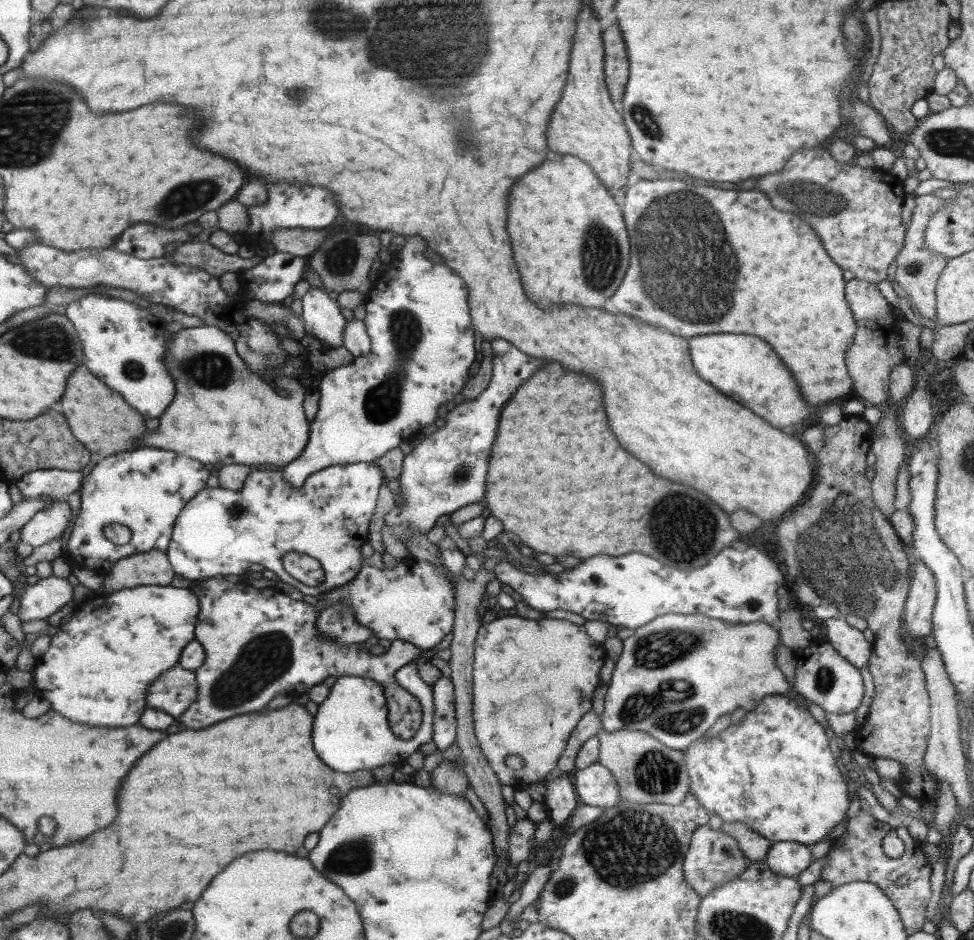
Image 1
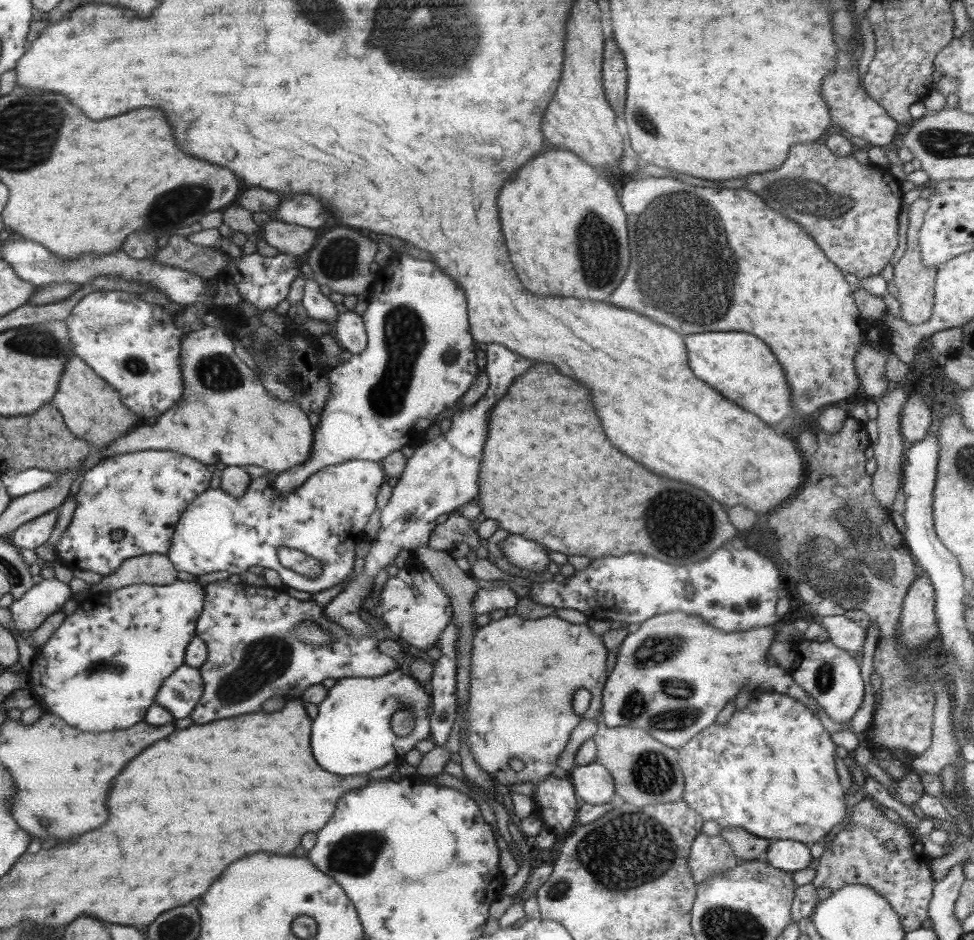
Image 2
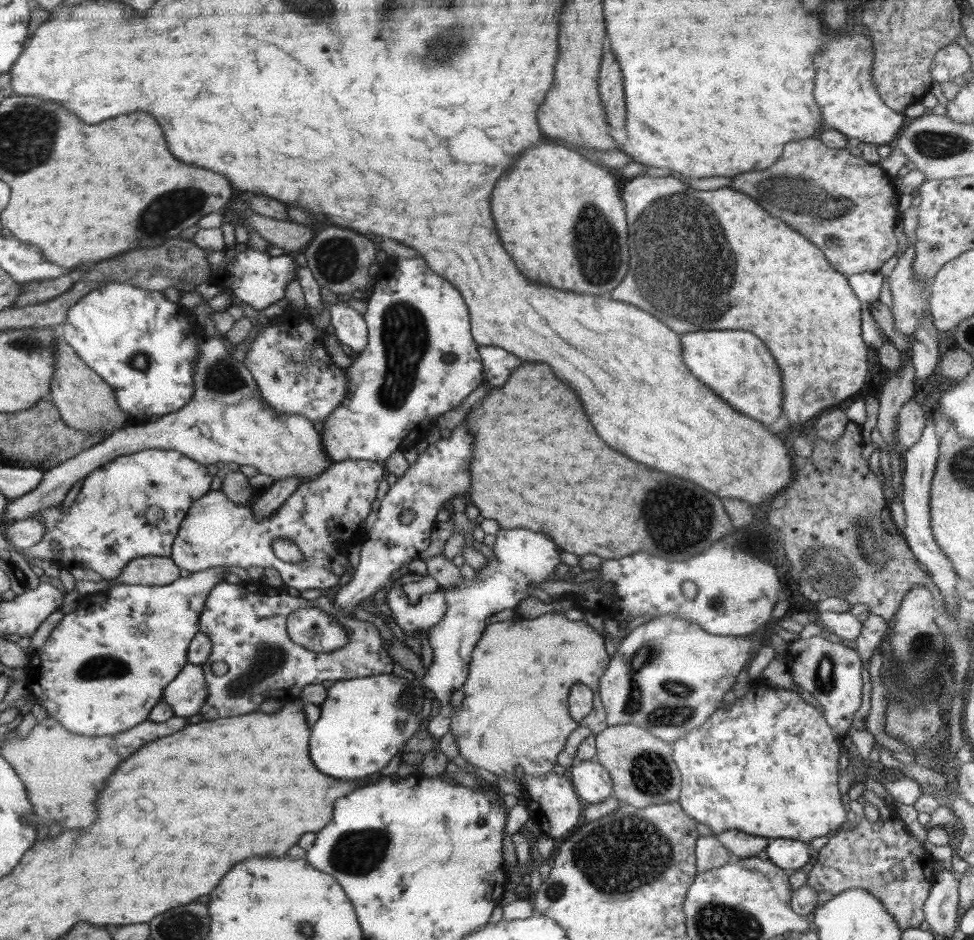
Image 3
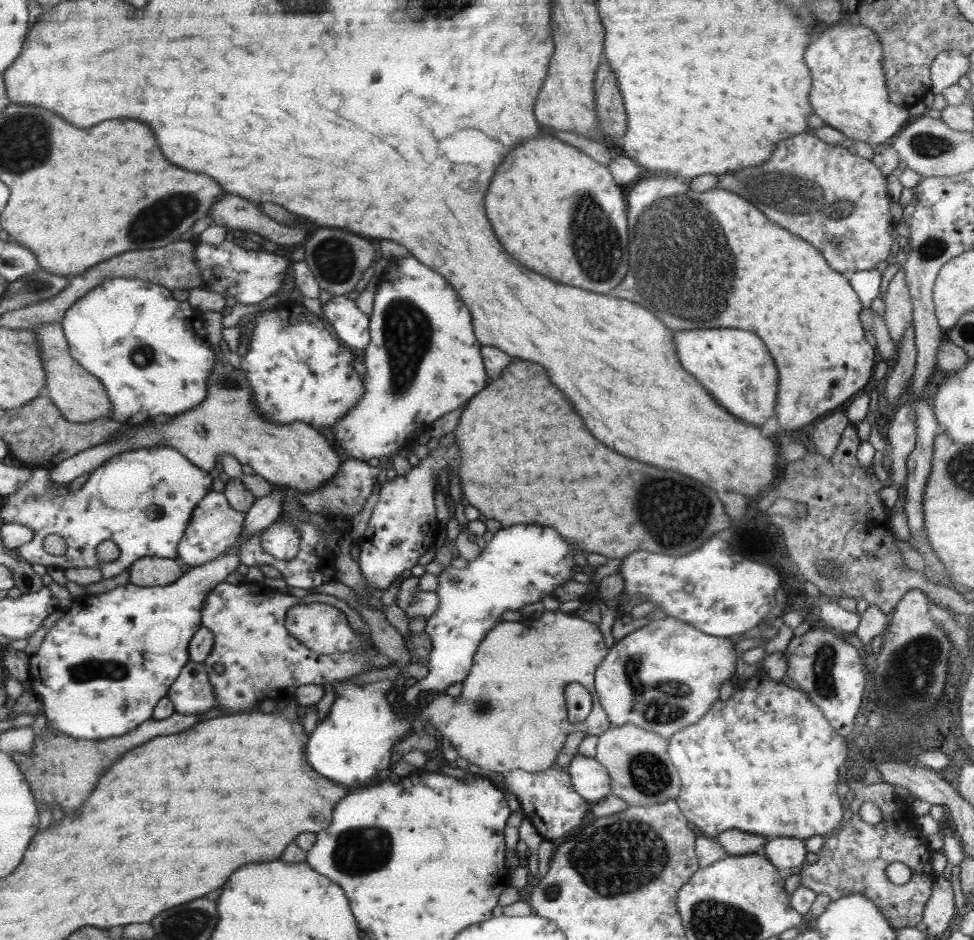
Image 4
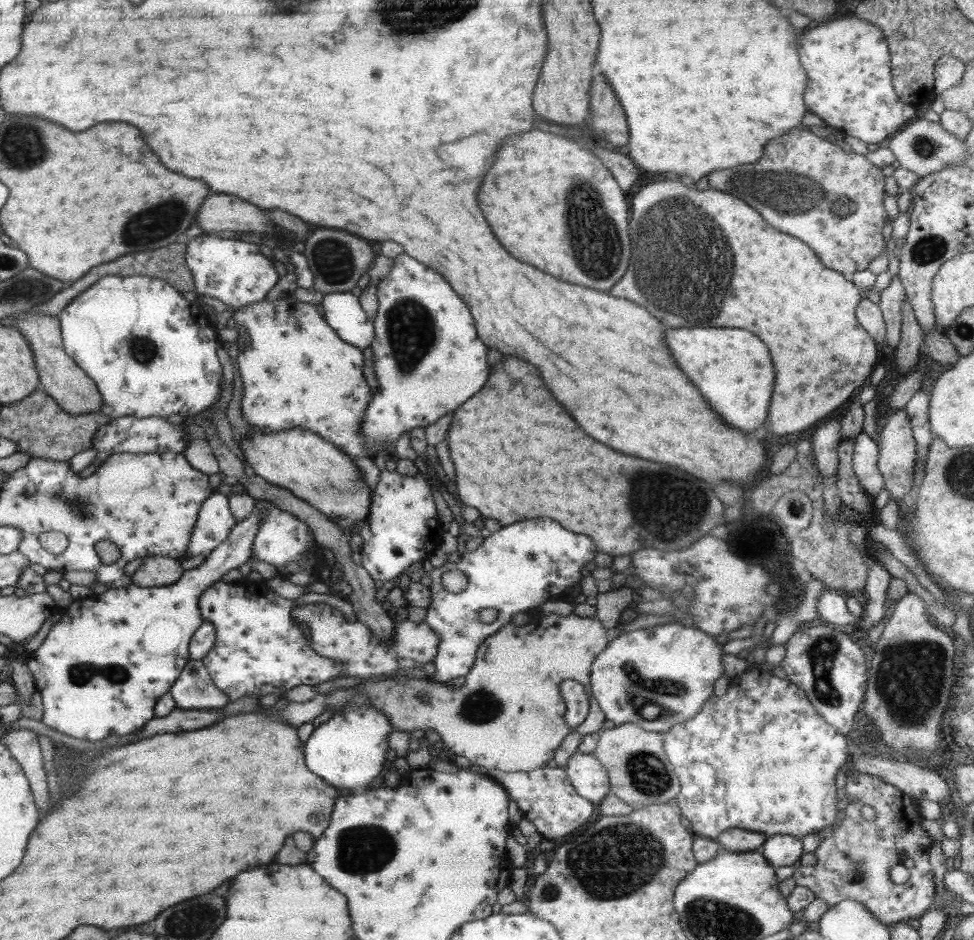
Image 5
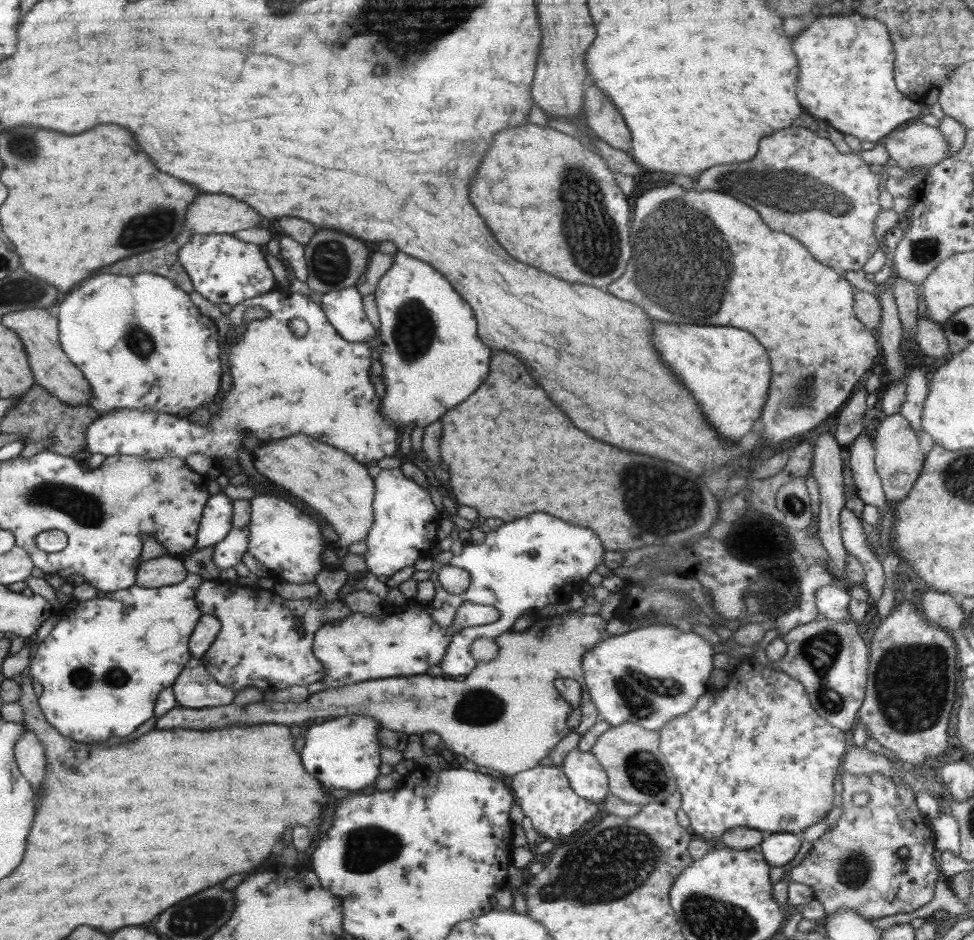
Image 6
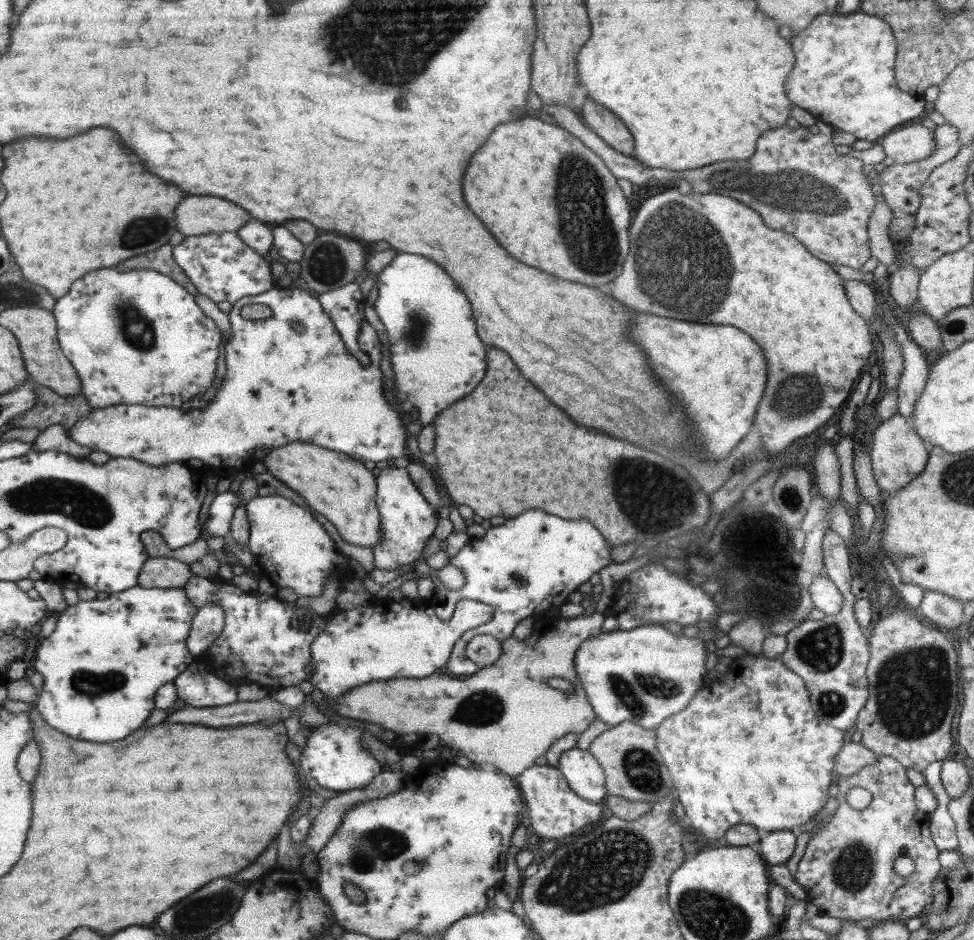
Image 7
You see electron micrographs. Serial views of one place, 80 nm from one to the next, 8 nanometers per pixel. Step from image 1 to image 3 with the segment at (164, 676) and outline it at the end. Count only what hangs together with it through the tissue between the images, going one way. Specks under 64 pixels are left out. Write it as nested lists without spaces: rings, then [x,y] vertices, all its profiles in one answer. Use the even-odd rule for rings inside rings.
[[[186,663],[178,676],[162,693],[161,701],[169,704],[173,714],[191,717],[198,714],[207,697],[207,684],[201,665]]]

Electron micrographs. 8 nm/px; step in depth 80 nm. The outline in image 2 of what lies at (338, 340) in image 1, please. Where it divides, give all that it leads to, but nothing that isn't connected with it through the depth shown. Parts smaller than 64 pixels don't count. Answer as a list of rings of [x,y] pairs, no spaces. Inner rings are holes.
[[[305,278],[304,294],[301,304],[306,309],[310,319],[327,322],[330,328],[330,334],[333,334],[339,308],[320,291],[320,284],[318,281],[314,280],[314,278]]]

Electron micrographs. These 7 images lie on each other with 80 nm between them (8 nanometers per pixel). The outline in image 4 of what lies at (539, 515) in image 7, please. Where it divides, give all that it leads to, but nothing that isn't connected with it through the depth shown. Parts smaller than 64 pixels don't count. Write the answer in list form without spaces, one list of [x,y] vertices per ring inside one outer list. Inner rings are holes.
[[[518,524],[495,532],[486,549],[482,549],[468,567],[445,566],[437,576],[438,610],[427,619],[425,627],[432,641],[432,650],[426,658],[429,672],[425,679],[412,681],[403,688],[404,701],[416,706],[421,690],[444,693],[448,686],[463,682],[480,641],[493,626],[503,621],[502,613],[520,611],[542,601],[545,596],[552,596],[556,586],[570,580],[574,565],[570,546],[552,528]]]

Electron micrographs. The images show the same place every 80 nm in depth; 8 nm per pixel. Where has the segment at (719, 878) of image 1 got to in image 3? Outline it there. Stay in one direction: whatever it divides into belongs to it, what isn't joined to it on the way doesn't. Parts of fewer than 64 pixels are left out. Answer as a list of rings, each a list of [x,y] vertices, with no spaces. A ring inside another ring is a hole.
[[[714,835],[699,836],[695,843],[695,857],[698,873],[722,867],[734,859],[731,852]]]

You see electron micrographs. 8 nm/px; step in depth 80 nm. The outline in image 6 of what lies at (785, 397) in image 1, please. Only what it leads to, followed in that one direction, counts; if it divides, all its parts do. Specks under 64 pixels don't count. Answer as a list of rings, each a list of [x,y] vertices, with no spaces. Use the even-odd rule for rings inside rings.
[[[653,320],[653,324],[654,332],[650,334],[664,364],[678,376],[678,380],[692,392],[692,396],[700,400],[698,406],[706,414],[710,424],[714,424],[716,432],[720,432],[724,440],[738,444],[742,436],[752,430],[754,422],[760,420],[762,400],[766,402],[768,394],[772,370],[762,344],[750,332],[730,326],[690,326],[656,320]]]

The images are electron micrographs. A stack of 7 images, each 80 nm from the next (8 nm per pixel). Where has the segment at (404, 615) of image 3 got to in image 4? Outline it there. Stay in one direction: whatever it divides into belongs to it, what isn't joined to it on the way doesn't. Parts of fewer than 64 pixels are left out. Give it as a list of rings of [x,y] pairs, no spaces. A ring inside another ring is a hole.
[[[416,576],[402,579],[396,596],[396,605],[410,621],[419,616],[427,620],[438,610],[438,595],[434,591],[418,591],[418,582],[419,578]]]

